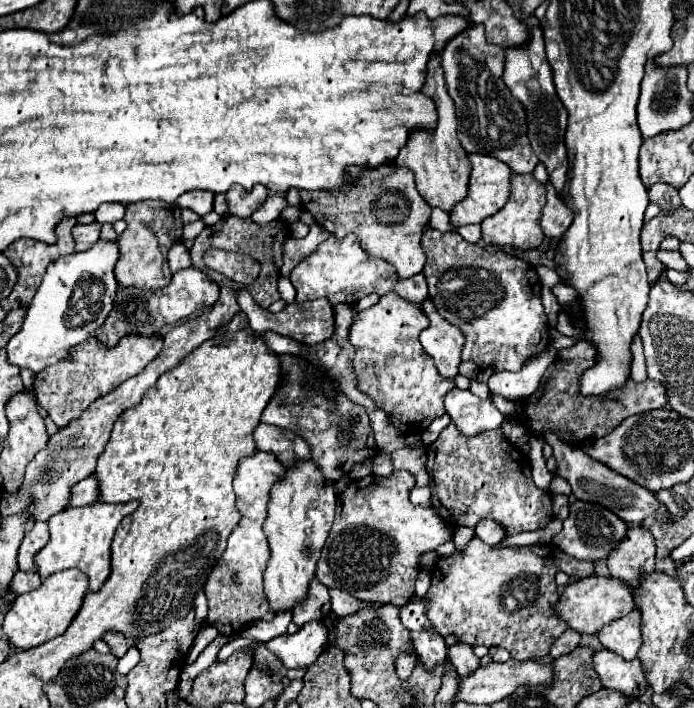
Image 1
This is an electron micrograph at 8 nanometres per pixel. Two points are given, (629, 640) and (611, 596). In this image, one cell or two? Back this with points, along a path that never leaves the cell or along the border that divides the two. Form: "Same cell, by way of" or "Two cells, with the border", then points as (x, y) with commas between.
Two cells, with the border (596, 635), (604, 625), (609, 625), (612, 621), (625, 617), (636, 607)

